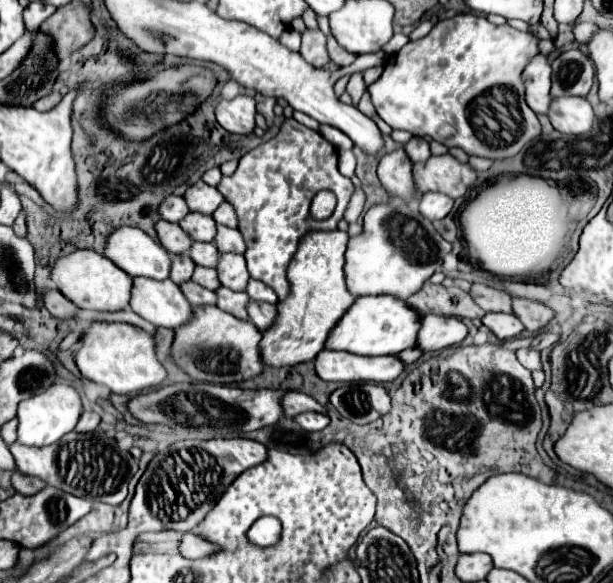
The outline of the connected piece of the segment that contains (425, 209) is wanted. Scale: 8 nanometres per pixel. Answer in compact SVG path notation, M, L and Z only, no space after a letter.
M424 193L420 199L420 213L426 215L426 219L436 221L436 219L444 219L452 211L452 205L454 199L450 199L448 195Z

